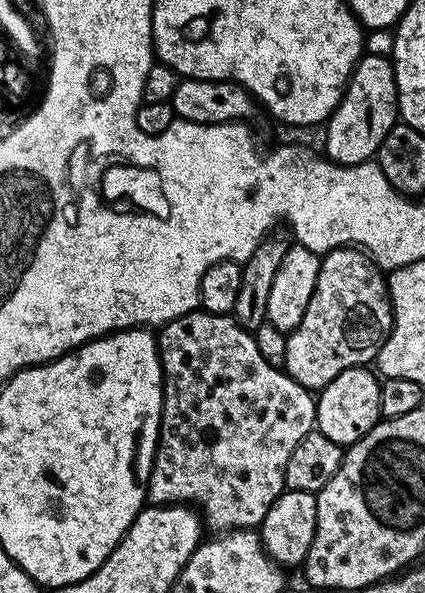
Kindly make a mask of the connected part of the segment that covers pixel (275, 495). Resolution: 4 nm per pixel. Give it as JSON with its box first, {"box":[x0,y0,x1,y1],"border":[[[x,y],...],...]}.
{"box":[145,308,316,532],"border":[[[202,308],[175,318],[158,331],[159,359],[163,369],[163,422],[159,425],[159,444],[155,447],[155,459],[151,465],[151,475],[145,487],[145,498],[153,506],[174,506],[186,504],[197,508],[211,532],[226,532],[228,530],[249,530],[263,524],[263,517],[284,492],[285,464],[289,464],[289,455],[293,448],[305,437],[310,430],[316,429],[315,404],[316,395],[307,390],[297,380],[293,380],[280,367],[269,364],[261,352],[257,352],[255,335],[250,330],[239,325],[234,317],[226,314],[211,314]]]}

